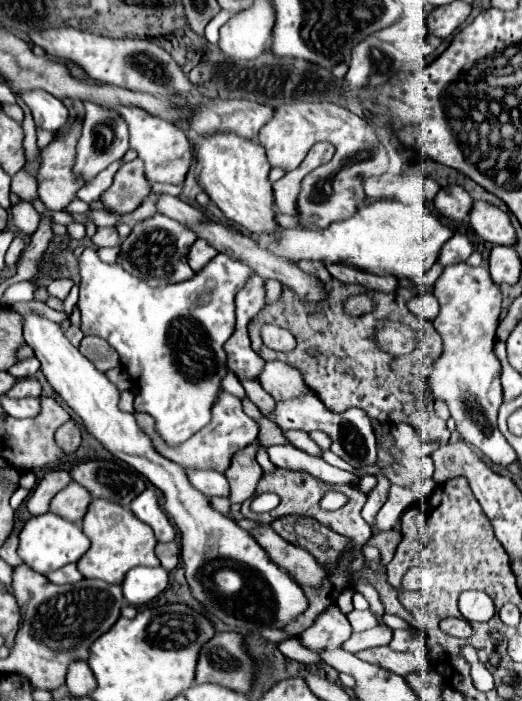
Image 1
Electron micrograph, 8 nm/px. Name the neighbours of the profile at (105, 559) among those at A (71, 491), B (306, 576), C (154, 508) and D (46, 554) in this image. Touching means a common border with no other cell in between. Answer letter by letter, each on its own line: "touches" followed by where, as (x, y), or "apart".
A: touches (86, 511)
B: apart
C: touches (144, 523)
D: touches (89, 541)

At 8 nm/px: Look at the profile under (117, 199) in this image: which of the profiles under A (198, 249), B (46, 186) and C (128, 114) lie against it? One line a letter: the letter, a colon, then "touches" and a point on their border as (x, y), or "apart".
A: apart
B: apart
C: touches (144, 168)

